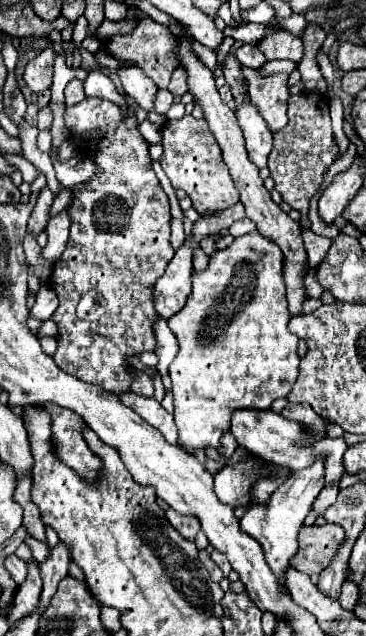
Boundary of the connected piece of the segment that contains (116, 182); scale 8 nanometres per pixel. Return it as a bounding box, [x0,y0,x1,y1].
[49,97,175,393]

